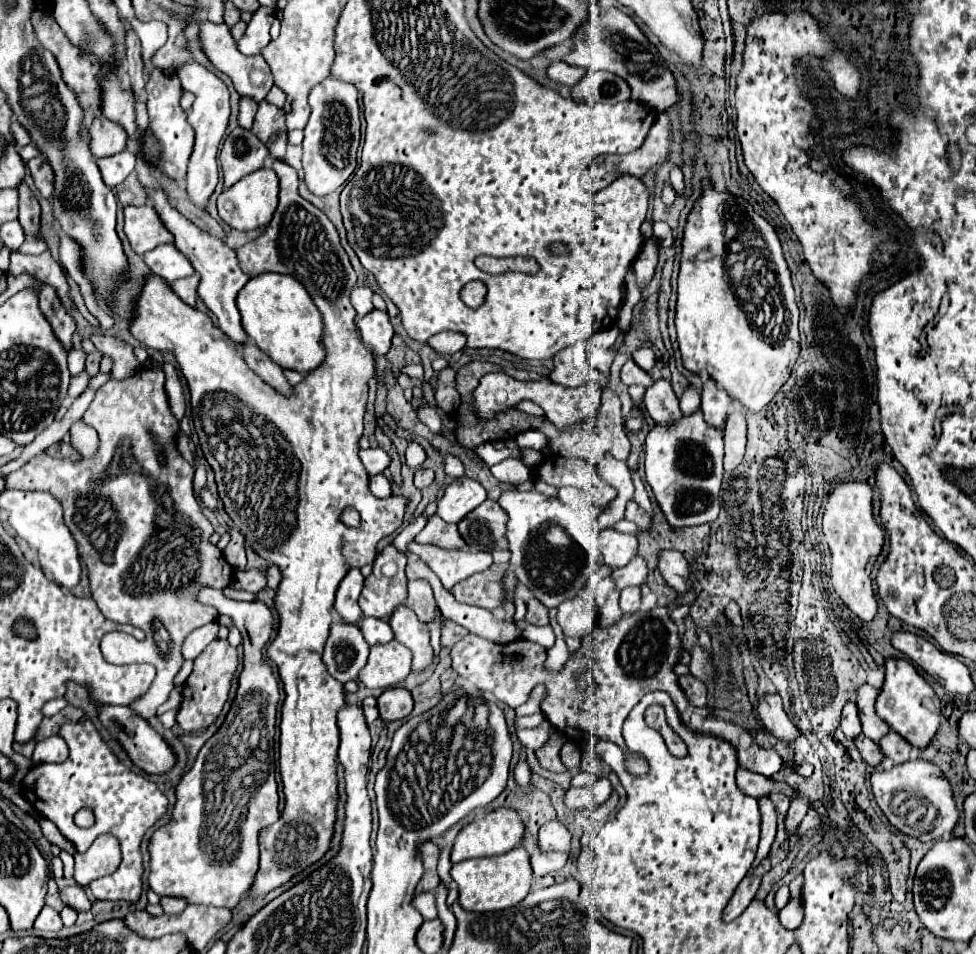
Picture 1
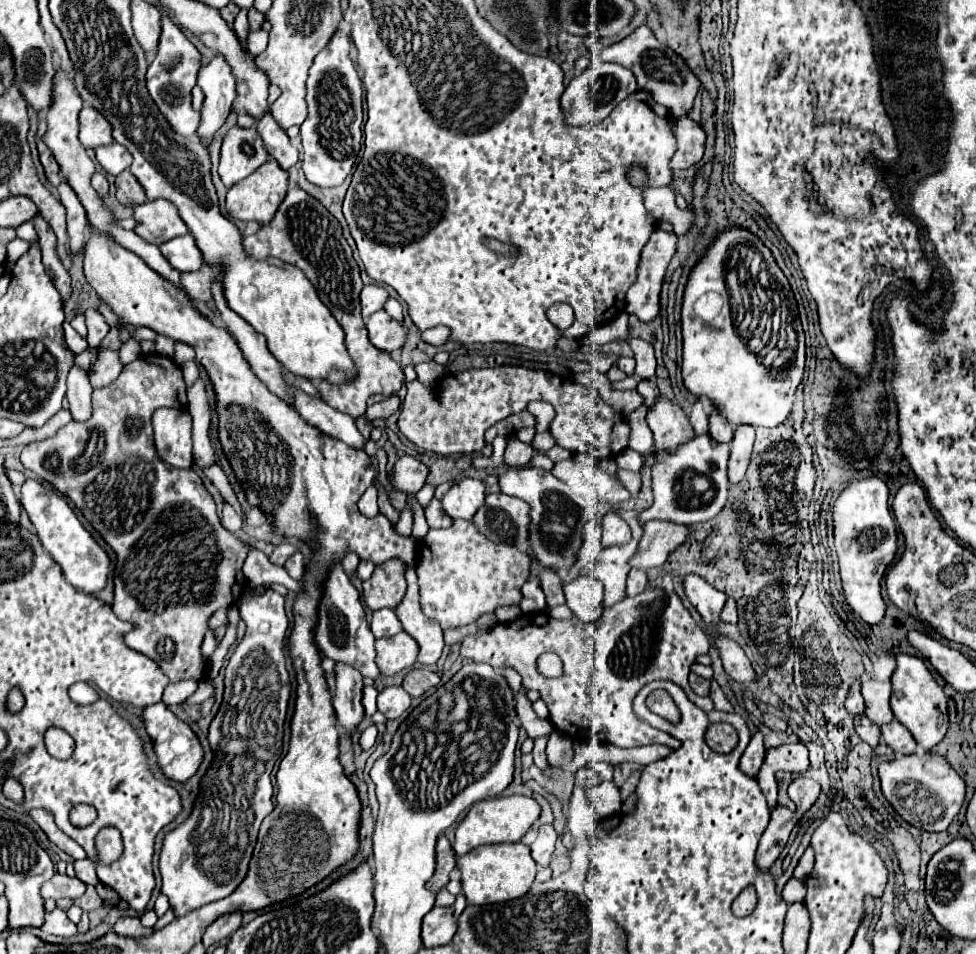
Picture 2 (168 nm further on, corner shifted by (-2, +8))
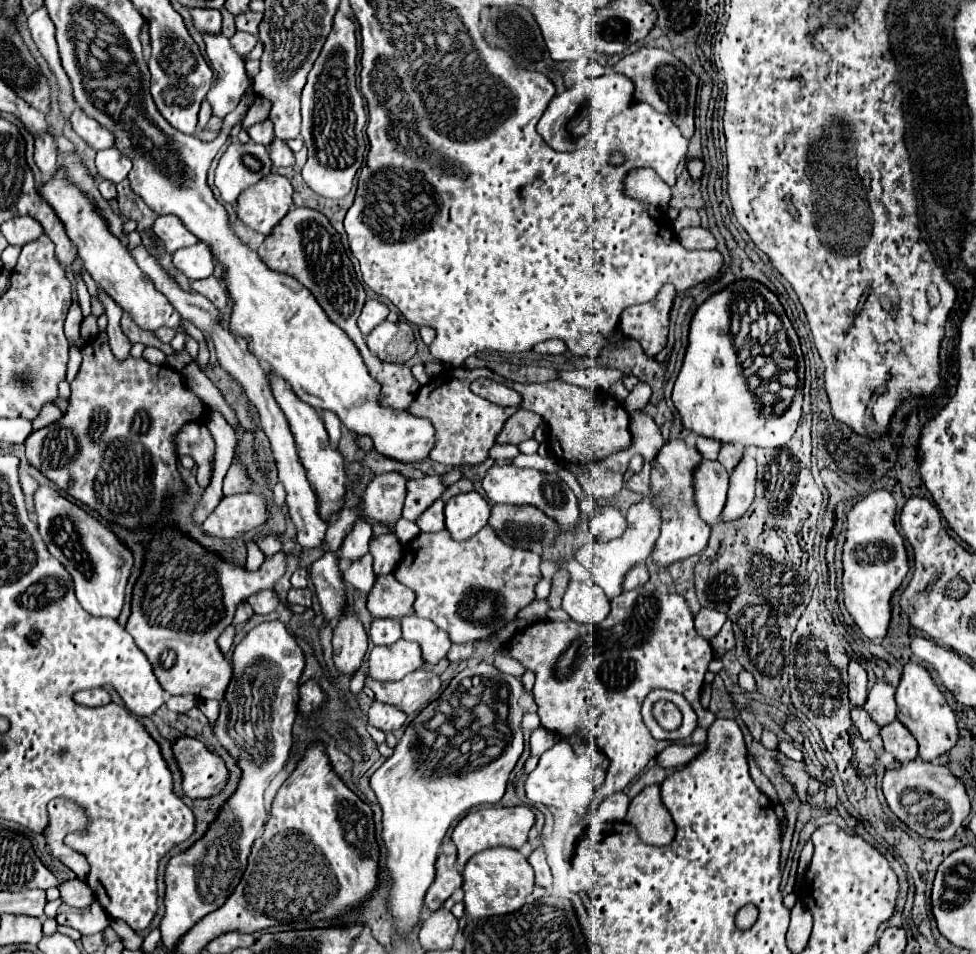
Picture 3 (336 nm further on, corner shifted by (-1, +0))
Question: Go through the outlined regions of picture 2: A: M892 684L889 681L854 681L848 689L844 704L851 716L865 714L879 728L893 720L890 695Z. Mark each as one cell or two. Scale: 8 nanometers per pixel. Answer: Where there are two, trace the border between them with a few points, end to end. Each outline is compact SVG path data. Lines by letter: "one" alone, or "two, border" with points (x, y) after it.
A: two, border (861, 682), (859, 689), (863, 699), (864, 713)

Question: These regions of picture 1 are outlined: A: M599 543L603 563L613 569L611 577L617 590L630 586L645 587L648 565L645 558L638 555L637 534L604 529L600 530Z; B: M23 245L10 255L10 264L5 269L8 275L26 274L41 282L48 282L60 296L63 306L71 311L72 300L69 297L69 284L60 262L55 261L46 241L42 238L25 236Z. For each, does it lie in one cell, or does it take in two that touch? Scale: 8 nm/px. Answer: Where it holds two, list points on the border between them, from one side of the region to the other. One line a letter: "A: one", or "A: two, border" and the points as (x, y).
A: two, border (637, 555), (627, 564), (613, 570)
B: two, border (48, 248), (39, 254), (23, 254), (16, 251)

